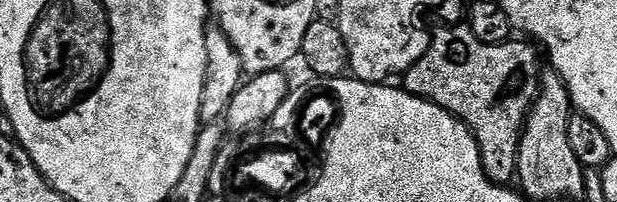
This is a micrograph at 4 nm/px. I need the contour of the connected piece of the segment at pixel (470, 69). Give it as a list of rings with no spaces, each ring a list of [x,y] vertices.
[[[468,26],[437,29],[424,58],[404,73],[405,91],[431,100],[469,128],[482,155],[484,174],[503,186],[515,179],[520,138],[540,87],[539,49],[530,42],[514,43],[488,46]]]

